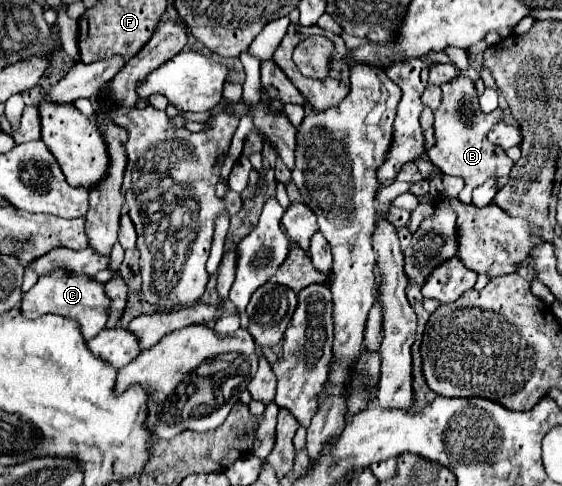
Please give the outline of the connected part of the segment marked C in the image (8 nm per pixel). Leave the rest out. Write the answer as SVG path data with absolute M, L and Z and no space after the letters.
M56 269L50 275L44 275L38 279L38 283L22 297L22 315L28 319L36 319L46 313L62 315L62 317L72 317L76 323L80 323L82 337L90 341L96 337L108 319L108 297L104 293L104 283L96 283L86 275L70 275L64 269Z

